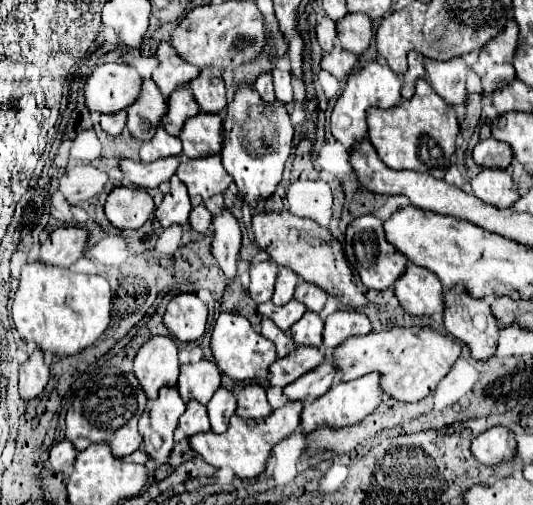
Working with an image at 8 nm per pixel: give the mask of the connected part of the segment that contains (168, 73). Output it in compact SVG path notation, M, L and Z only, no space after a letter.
M160 41L156 49L158 67L152 73L152 79L156 81L158 89L164 97L168 97L178 85L194 79L198 75L198 67L186 63L182 57L178 57L176 49L168 41Z

